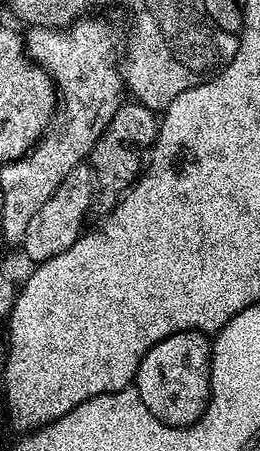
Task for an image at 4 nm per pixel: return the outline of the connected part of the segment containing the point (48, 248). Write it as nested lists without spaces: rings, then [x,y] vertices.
[[[83,163],[68,171],[64,183],[60,183],[52,199],[48,199],[48,203],[44,203],[40,211],[36,211],[36,215],[28,223],[28,231],[24,231],[20,248],[26,252],[30,263],[56,259],[60,251],[68,251],[68,247],[78,241],[84,232],[82,224],[90,213],[90,204],[94,201],[94,189],[96,193],[96,178],[89,164]]]

